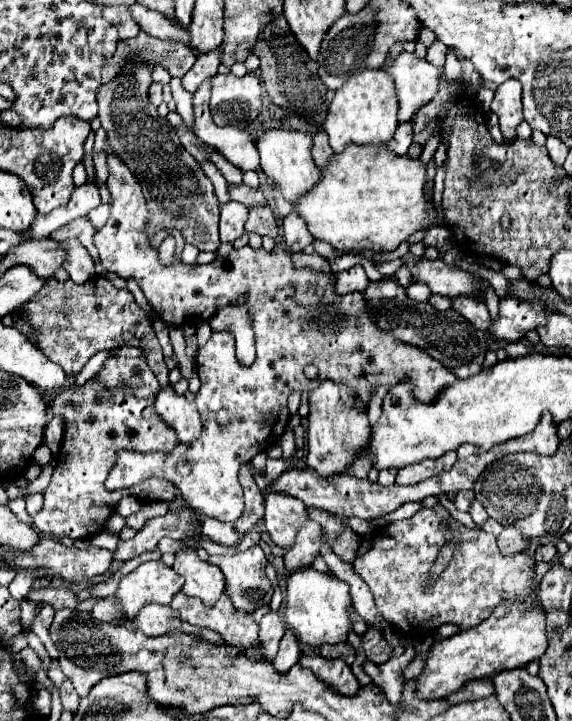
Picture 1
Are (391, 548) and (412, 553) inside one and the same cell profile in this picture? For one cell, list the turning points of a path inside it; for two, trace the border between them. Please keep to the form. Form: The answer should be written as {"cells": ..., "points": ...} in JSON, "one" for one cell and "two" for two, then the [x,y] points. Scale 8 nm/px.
{"cells":"one","points":[[401,551]]}

